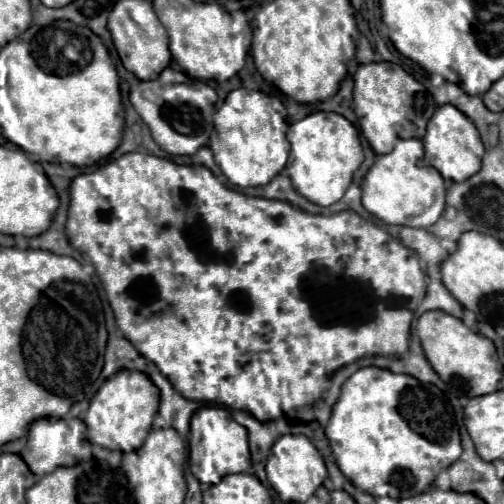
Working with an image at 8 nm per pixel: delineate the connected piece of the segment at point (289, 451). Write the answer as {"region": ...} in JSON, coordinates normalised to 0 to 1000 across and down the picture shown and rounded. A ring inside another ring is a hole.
{"region":[[[569,861],[560,863],[536,891],[532,903],[532,919],[528,919],[528,942],[532,942],[532,958],[536,966],[552,978],[556,994],[575,998],[603,998],[611,986],[623,982],[623,974],[639,962],[639,954],[647,950],[647,923],[639,903],[631,899],[631,891],[619,883],[619,875],[603,863]]]}

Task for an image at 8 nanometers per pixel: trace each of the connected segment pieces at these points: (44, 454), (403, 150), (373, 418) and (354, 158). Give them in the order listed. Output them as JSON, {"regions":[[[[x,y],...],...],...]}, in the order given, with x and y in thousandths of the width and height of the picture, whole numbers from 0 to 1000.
{"regions":[[[[75,831],[63,839],[60,859],[56,859],[56,927],[67,942],[83,946],[87,938],[103,938],[103,931],[111,931],[111,923],[155,923],[159,915],[179,915],[183,911],[183,883],[171,871],[171,843],[159,831]]],[[[794,276],[778,304],[750,308],[718,359],[722,415],[770,446],[853,450],[881,419],[885,371],[865,335],[841,323],[841,292],[833,276]]],[[[750,728],[710,732],[679,764],[679,784],[659,808],[659,827],[647,843],[647,867],[667,907],[667,923],[675,927],[683,946],[690,946],[710,970],[742,986],[770,982],[778,990],[802,990],[802,986],[821,986],[825,978],[841,978],[845,970],[857,966],[865,942],[889,931],[889,923],[897,923],[917,899],[909,843],[901,835],[897,808],[889,804],[877,776],[869,776],[849,760],[833,760],[817,752],[821,748],[813,744],[786,744],[770,732],[750,732]]],[[[619,224],[599,240],[587,240],[571,256],[571,280],[579,288],[567,339],[595,387],[611,399],[651,411],[667,403],[698,363],[702,339],[722,319],[718,288],[706,252],[671,224]]]]}

